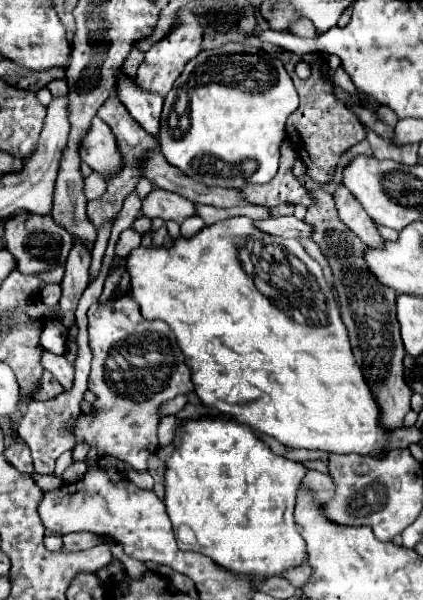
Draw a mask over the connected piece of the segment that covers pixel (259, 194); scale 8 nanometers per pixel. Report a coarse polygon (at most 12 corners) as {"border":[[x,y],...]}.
{"border":[[281,145],[279,171],[265,185],[241,189],[249,203],[311,205],[311,193],[291,173],[297,153]]}

